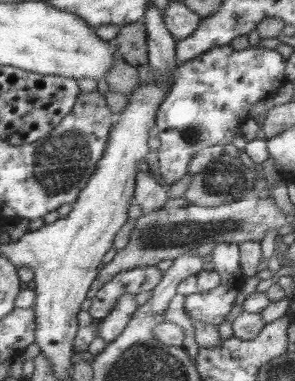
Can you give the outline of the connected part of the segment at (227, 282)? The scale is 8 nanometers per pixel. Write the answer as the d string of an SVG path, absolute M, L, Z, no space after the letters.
M224 242L218 244L210 255L213 256L214 270L221 276L221 283L215 289L211 289L211 291L187 296L184 309L191 320L219 326L226 321L227 315L234 307L234 302L237 300L246 276L240 264L240 248L237 243Z

